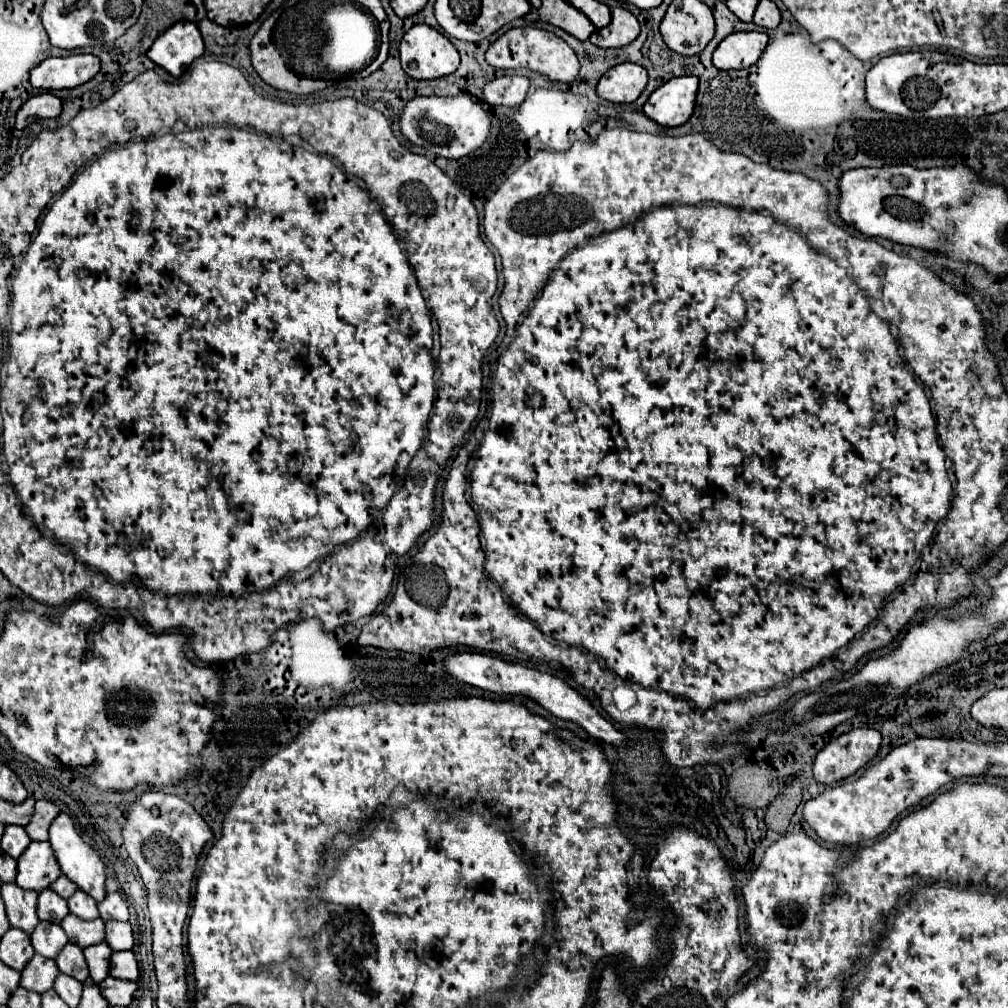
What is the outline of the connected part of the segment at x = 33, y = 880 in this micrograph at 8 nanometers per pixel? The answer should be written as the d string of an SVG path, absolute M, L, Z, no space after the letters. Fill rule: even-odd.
M30 843L28 849L18 857L18 877L16 885L30 891L42 891L60 877L60 867L56 867L56 857L48 843Z

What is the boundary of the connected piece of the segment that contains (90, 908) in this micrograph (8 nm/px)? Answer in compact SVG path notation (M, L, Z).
M76 891L68 899L68 907L70 907L70 913L74 913L80 919L96 919L96 917L100 917L98 903L90 895L86 895L84 891Z

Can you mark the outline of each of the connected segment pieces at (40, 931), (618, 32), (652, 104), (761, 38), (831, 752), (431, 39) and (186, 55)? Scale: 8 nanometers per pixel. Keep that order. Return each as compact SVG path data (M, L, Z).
M40 921L36 931L32 933L34 951L40 953L42 957L48 957L48 959L56 959L66 943L68 943L68 937L58 923Z
M614 7L612 9L612 21L602 27L596 29L590 35L590 41L598 47L624 47L628 43L632 43L636 37L640 35L640 25L638 19L624 7Z
M676 77L658 87L646 101L644 113L662 127L684 125L692 111L698 91L698 77Z
M738 31L730 33L714 51L714 67L718 69L744 69L758 61L768 35L760 31Z
M852 729L832 739L814 761L814 779L818 783L836 783L854 775L880 749L880 733L876 729Z
M426 23L410 27L400 41L402 69L414 79L450 75L460 65L460 55L450 39Z
M190 21L174 23L156 43L148 49L148 57L166 69L174 77L182 77L182 73L190 67L194 59L204 53L204 43L198 27Z

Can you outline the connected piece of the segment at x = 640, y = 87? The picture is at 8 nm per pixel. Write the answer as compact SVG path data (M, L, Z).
M622 63L606 71L598 83L598 95L612 103L632 103L646 87L648 73L642 65Z

